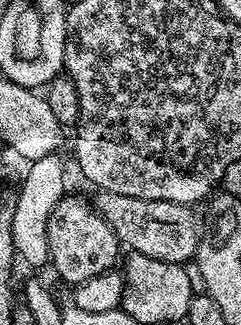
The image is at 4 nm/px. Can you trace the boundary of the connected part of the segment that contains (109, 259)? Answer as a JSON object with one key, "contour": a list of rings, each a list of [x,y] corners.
{"contour":[[[65,195],[52,208],[46,227],[48,240],[48,259],[50,269],[53,269],[68,287],[75,287],[86,279],[94,279],[94,275],[102,275],[113,268],[112,265],[122,253],[122,246],[116,237],[116,232],[102,219],[91,204],[88,205],[80,197]]]}

